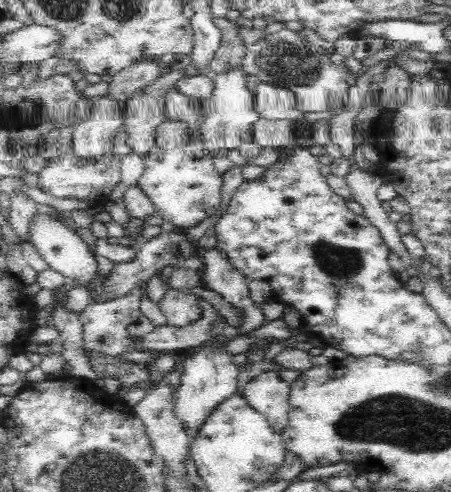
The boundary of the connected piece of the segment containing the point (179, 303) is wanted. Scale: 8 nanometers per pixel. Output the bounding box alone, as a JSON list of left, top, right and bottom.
[156,287,201,327]

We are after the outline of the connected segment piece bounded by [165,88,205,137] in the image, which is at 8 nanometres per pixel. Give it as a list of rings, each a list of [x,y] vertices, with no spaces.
[[[173,88],[168,90],[166,94],[166,118],[179,118],[183,122],[188,122],[189,128],[193,135],[199,136],[199,123],[205,120],[199,111],[200,102],[192,98],[188,98],[176,92]]]

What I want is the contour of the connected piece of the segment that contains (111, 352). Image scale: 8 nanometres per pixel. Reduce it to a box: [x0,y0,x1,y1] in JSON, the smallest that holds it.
[79,291,143,356]

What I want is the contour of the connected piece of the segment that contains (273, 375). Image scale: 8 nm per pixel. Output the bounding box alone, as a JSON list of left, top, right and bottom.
[243,370,290,433]

